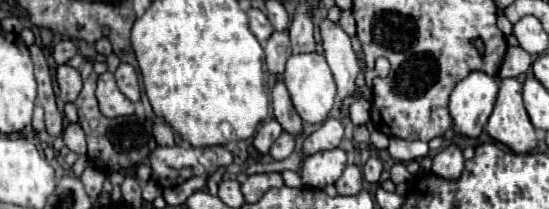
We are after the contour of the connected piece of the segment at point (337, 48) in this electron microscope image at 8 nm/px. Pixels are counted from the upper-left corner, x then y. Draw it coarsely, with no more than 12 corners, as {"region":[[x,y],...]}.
{"region":[[319,23],[339,97],[353,93],[361,71],[351,37],[339,23]]}

